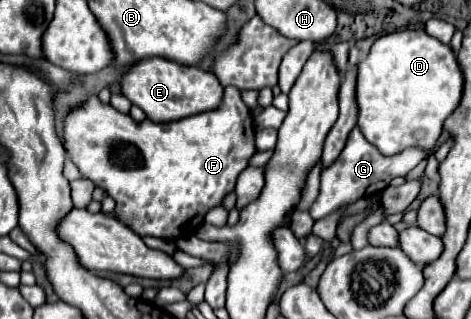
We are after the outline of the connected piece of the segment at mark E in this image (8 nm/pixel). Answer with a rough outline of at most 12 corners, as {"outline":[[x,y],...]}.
{"outline":[[145,58],[121,76],[123,96],[153,122],[215,110],[211,72]]}

